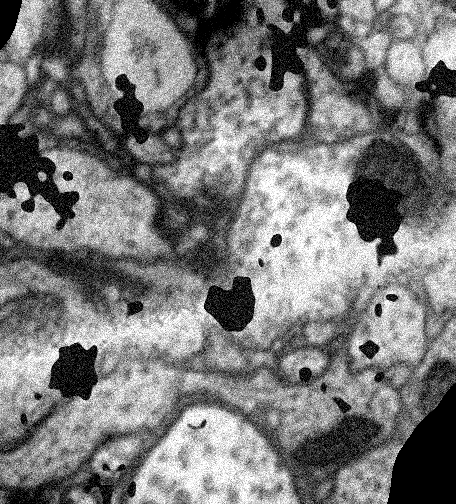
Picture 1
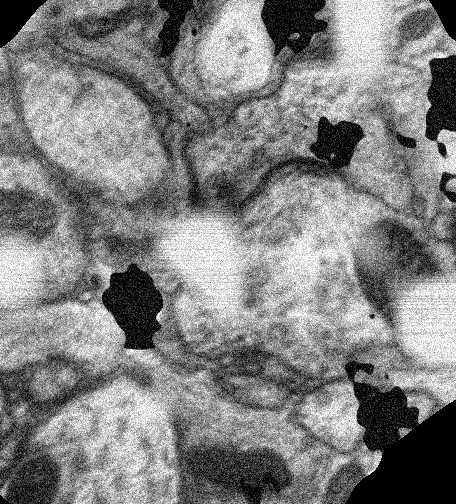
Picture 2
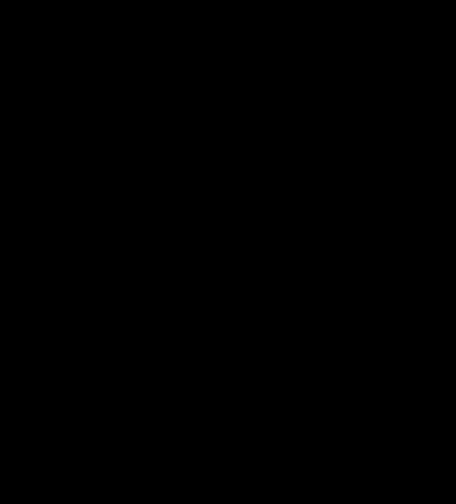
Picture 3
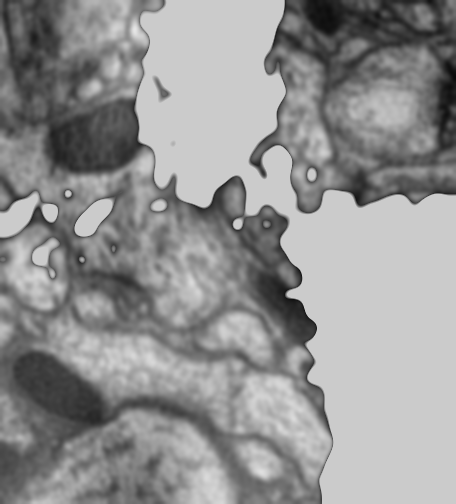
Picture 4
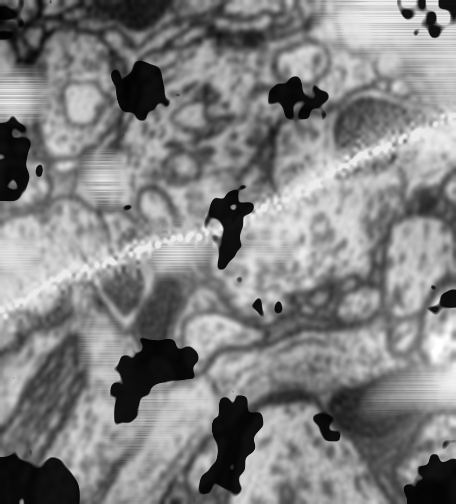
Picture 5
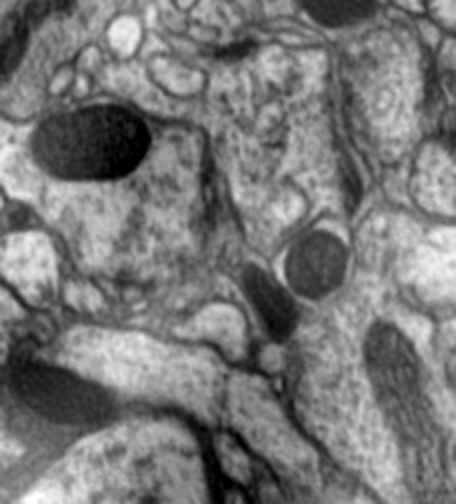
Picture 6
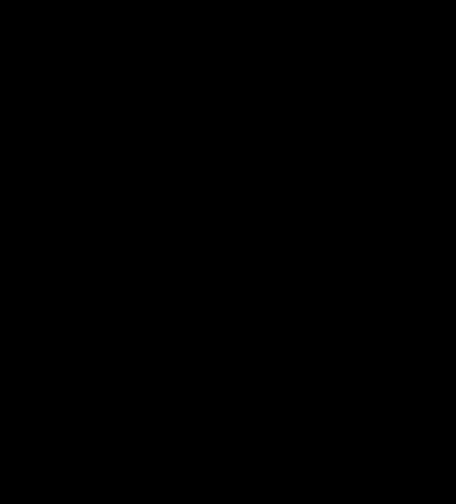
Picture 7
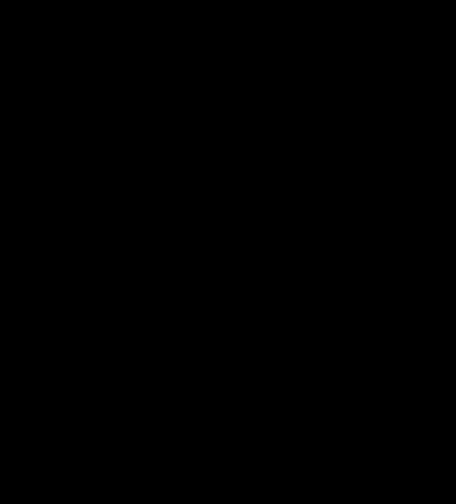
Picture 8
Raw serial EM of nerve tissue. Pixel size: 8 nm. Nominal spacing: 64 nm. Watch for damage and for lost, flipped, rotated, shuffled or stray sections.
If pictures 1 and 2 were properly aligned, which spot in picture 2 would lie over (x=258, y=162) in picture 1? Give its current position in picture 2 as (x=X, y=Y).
(x=280, y=168)

